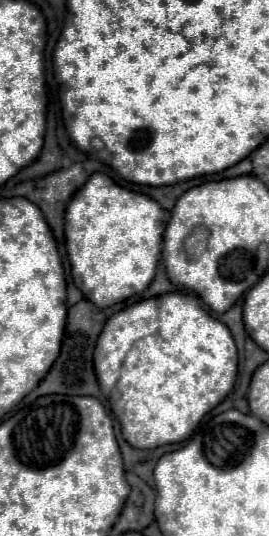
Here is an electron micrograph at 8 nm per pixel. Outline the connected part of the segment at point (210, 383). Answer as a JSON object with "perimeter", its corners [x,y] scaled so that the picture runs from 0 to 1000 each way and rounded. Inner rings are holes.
{"perimeter":[[[613,547],[591,554],[561,554],[561,558],[524,558],[517,565],[428,584],[420,591],[405,591],[405,599],[390,603],[361,644],[353,644],[353,700],[361,700],[361,715],[368,726],[383,729],[383,737],[405,744],[420,771],[435,774],[442,789],[450,789],[450,812],[457,819],[509,834],[509,838],[576,838],[591,830],[621,830],[621,826],[673,826],[688,823],[710,804],[740,793],[740,785],[755,782],[762,771],[777,771],[799,756],[814,756],[829,748],[829,741],[866,726],[874,718],[874,703],[881,703],[881,647],[874,636],[859,629],[859,618],[844,614],[844,606],[829,606],[822,599],[807,599],[799,591],[784,591],[755,573],[747,562],[725,550],[703,547]]]}

